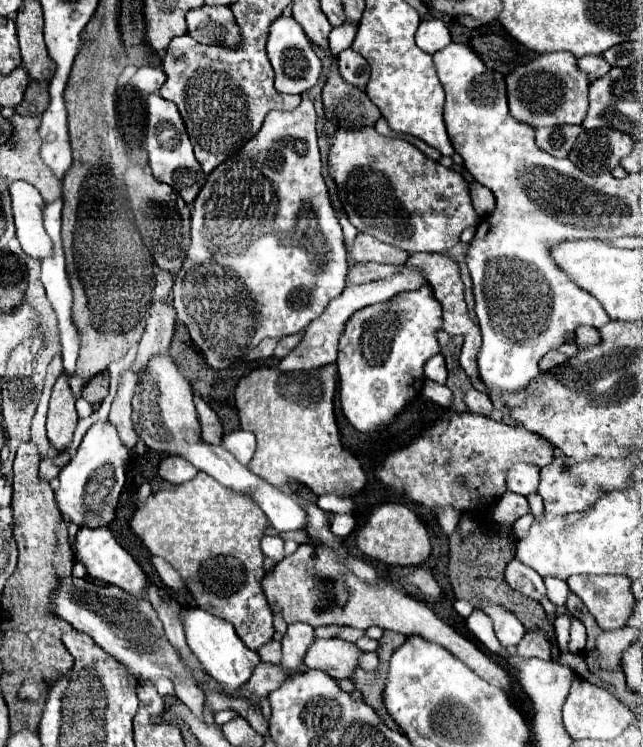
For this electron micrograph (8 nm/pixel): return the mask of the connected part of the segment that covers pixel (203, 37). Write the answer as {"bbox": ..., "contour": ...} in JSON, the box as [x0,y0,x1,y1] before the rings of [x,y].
{"bbox":[186,6,242,50],"contour":[[[202,6],[186,14],[188,34],[200,44],[220,44],[236,50],[242,42],[240,28],[228,6]]]}

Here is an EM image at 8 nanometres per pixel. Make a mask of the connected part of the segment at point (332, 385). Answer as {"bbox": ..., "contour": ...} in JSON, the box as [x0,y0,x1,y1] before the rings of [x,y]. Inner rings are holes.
{"bbox":[236,364,366,494],"contour":[[[336,364],[316,370],[280,372],[276,368],[260,368],[238,382],[236,406],[242,430],[256,434],[256,454],[248,468],[274,486],[284,482],[300,482],[314,494],[354,494],[364,488],[366,474],[362,464],[342,448],[336,418],[334,394],[338,384]]]}

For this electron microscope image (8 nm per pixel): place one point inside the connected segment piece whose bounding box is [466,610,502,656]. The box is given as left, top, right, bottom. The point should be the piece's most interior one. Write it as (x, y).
(479, 624)

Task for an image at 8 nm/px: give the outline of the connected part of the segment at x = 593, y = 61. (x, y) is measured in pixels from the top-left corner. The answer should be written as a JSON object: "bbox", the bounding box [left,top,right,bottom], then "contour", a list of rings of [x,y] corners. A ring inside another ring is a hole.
{"bbox":[578,56,610,82],"contour":[[[586,56],[586,58],[578,60],[578,68],[594,82],[608,74],[610,64],[606,64],[606,60],[602,56]]]}

